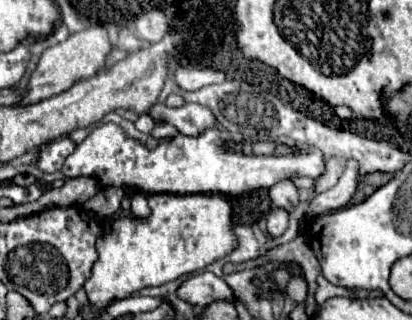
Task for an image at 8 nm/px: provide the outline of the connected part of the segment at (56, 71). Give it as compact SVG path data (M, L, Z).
M95 24L95 26L91 26L83 32L71 34L65 42L61 42L61 44L43 52L37 70L31 74L29 92L23 96L21 104L33 104L33 102L51 98L55 94L61 94L61 92L69 90L75 82L97 76L97 72L105 70L105 64L107 64L107 58L109 58L111 52L113 52L113 44L109 40L107 28L101 26L101 24Z

